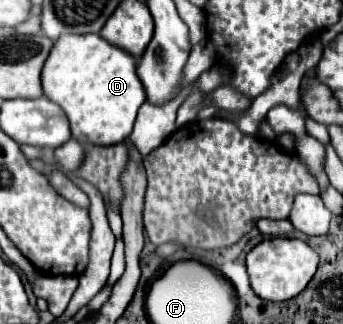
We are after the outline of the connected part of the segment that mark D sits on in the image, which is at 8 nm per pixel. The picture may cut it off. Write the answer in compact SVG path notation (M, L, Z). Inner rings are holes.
M65 34L63 38L59 38L47 58L47 64L43 66L41 84L43 94L65 110L71 122L71 134L81 144L111 146L127 140L133 130L137 110L147 100L145 88L137 76L137 58L131 56L127 50L109 44L99 34Z

